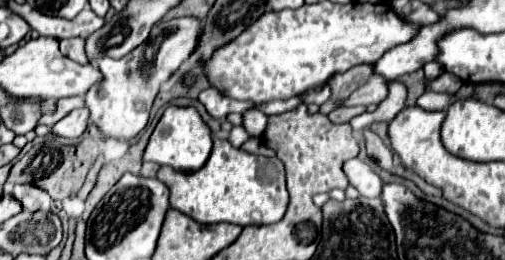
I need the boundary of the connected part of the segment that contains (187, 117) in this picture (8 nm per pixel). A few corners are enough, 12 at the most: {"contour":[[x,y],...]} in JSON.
{"contour":[[167,107],[143,161],[197,171],[211,131],[195,107]]}

